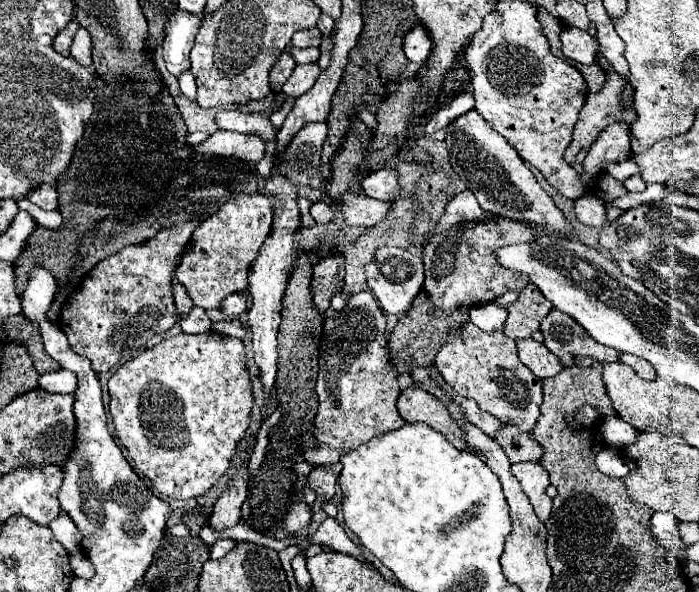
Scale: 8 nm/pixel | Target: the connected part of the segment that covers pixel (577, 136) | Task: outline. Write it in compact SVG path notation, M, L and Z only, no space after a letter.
M604 68L604 74L606 74L606 82L604 82L604 88L600 88L600 92L596 94L588 94L586 96L586 102L578 114L578 122L574 126L574 134L572 134L572 142L568 144L566 152L564 152L564 160L568 164L574 164L576 160L576 154L580 150L588 150L596 138L600 136L602 130L606 130L610 124L616 124L616 122L626 122L626 124L632 124L636 120L636 110L634 108L628 108L632 104L628 104L628 100L624 100L624 76L618 74L614 68Z

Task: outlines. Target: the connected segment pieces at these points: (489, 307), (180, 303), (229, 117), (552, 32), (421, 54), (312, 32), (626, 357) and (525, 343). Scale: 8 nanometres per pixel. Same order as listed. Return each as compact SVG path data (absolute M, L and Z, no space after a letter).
M494 302L484 304L484 306L476 306L470 308L470 318L478 328L486 328L486 330L502 330L502 324L506 320L506 310L496 306Z
M172 274L172 294L174 294L174 302L176 302L176 308L182 312L182 314L188 314L192 310L192 300L188 300L188 294L184 294L184 288L178 284L176 276Z
M222 110L216 114L216 124L222 130L234 130L242 134L258 132L266 142L276 138L276 128L270 122L270 114L242 114L238 110Z
M538 10L538 22L542 24L544 34L546 34L548 42L550 42L550 52L554 56L562 56L562 50L560 50L560 30L562 30L562 22L556 20L556 18L552 18L552 16L548 16L548 12L544 12L544 10Z
M414 26L408 34L404 34L404 54L410 62L422 64L432 50L432 40L428 40L428 32L422 26Z
M308 28L308 30L300 30L296 32L296 36L292 36L292 46L296 48L310 48L310 46L320 46L320 30L318 28Z
M622 354L620 356L622 362L626 362L628 366L634 368L634 372L644 378L644 380L654 380L656 378L656 370L652 368L652 364L648 364L644 358L638 358L638 356L632 356L632 354Z
M524 338L524 340L516 340L516 348L518 348L518 356L522 360L522 364L526 368L530 368L530 372L538 378L546 378L546 376L556 376L562 370L560 360L548 352L548 348L532 338Z

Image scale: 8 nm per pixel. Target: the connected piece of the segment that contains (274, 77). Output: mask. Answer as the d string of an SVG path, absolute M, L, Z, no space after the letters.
M284 52L284 54L280 56L280 60L278 60L278 62L272 66L272 70L270 70L270 88L272 88L272 92L280 92L282 84L290 78L294 66L296 66L296 64L294 64L292 56L290 56L288 52Z

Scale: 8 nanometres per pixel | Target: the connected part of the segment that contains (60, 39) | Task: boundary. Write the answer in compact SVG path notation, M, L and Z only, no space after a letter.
M72 20L66 28L62 28L62 30L58 32L58 36L54 38L54 50L60 52L62 56L68 56L68 54L70 54L70 44L72 44L74 34L76 34L78 28L80 28L80 24L78 24L76 20Z

